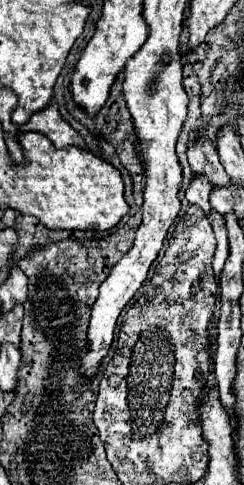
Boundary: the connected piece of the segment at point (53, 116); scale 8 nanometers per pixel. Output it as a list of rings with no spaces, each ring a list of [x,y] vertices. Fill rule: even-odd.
[[[49,102],[43,110],[35,112],[27,124],[19,126],[19,130],[21,132],[31,132],[31,130],[41,132],[55,144],[55,148],[63,148],[63,146],[85,148],[83,138],[59,116],[55,102]]]

